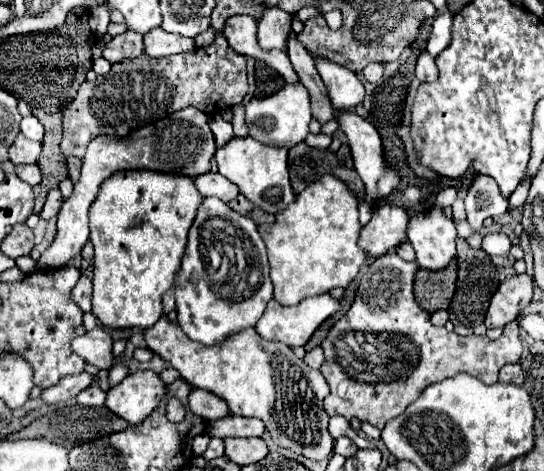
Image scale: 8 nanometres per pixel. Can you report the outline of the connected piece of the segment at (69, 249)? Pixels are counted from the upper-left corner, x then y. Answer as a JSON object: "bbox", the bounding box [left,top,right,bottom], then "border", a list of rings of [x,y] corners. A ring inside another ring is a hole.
{"bbox":[38,108,216,270],"border":[[[196,108],[178,110],[172,116],[164,118],[162,130],[155,133],[154,124],[148,124],[134,130],[132,139],[142,138],[136,142],[130,140],[114,140],[110,136],[98,136],[88,144],[88,150],[82,160],[82,174],[80,180],[74,184],[74,192],[68,200],[64,200],[58,212],[58,232],[52,246],[42,254],[38,260],[40,270],[56,270],[66,266],[72,258],[76,258],[82,246],[88,240],[88,208],[96,198],[98,186],[118,170],[136,170],[136,168],[150,168],[158,172],[182,174],[182,176],[200,176],[210,170],[210,158],[216,152],[216,142],[208,126],[208,116]],[[148,137],[148,138],[144,138]],[[152,146],[152,148],[150,148]]]}

